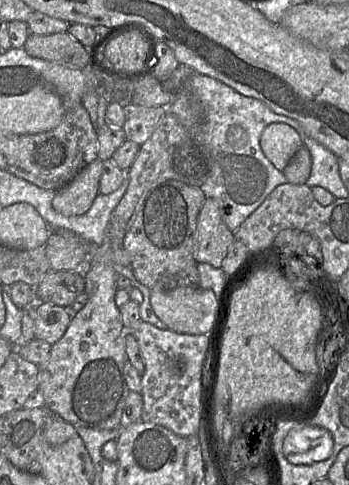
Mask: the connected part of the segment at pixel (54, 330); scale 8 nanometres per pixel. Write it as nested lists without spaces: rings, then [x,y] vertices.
[[[39,302],[36,309],[35,336],[53,345],[65,334],[71,320],[65,307]]]

